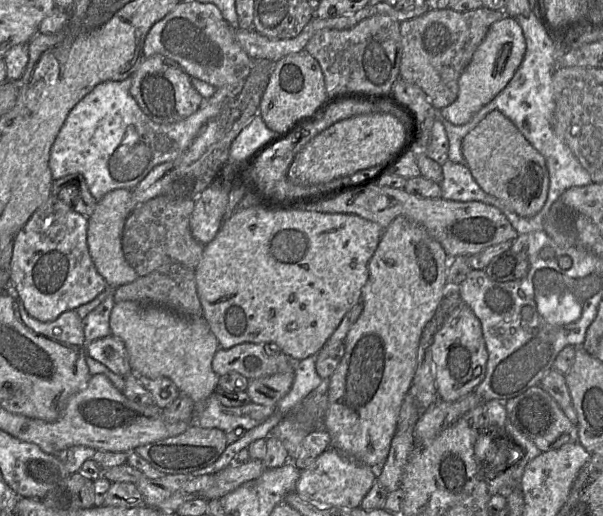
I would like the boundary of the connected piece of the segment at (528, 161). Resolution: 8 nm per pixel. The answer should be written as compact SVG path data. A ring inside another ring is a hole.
M493 110L463 139L465 165L478 185L522 217L536 215L546 203L549 174L544 157L500 111Z

